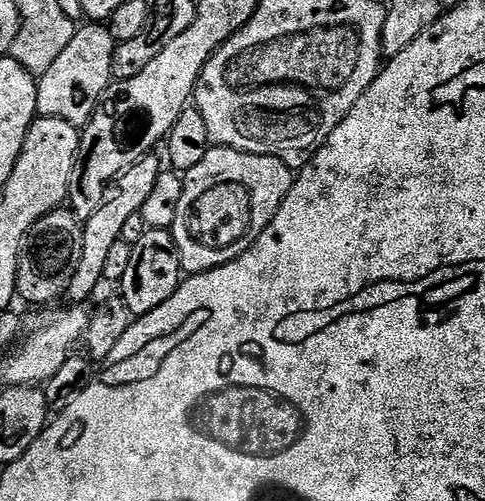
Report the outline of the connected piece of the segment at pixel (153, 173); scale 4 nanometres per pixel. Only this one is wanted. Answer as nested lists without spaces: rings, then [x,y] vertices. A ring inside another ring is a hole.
[[[151,153],[145,158],[141,158],[131,168],[127,168],[110,185],[105,192],[105,202],[90,218],[84,219],[81,235],[83,236],[83,256],[79,260],[79,268],[71,280],[67,291],[67,298],[73,304],[88,303],[88,298],[97,290],[97,285],[103,282],[103,267],[107,261],[107,255],[111,244],[121,241],[123,224],[129,217],[140,214],[143,203],[147,196],[151,196],[151,191],[155,189],[155,180],[163,172],[163,162],[157,159],[156,153]]]

